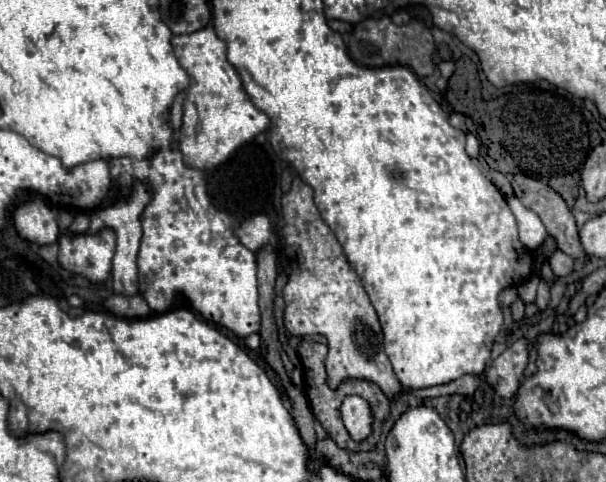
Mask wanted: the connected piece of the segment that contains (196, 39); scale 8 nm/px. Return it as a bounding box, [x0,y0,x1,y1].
[172,27,270,169]

